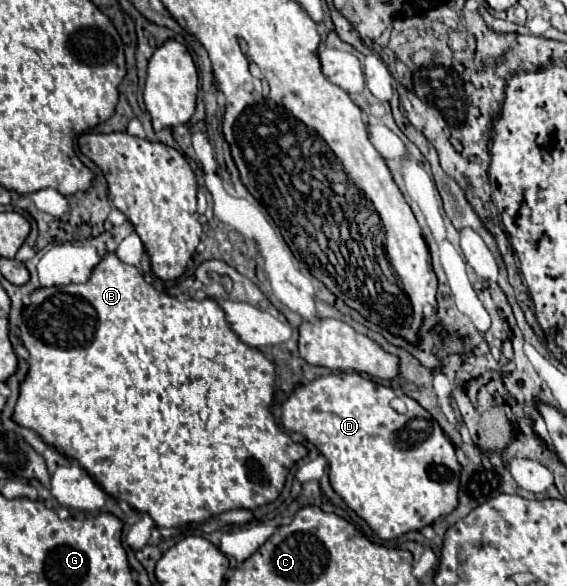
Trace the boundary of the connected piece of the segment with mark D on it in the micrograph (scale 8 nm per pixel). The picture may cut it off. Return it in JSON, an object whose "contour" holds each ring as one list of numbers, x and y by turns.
{"contour":[[338,373,338,375,324,375,324,377,318,377,314,379,312,383,308,385,300,385,298,389,292,391,292,395,284,401,282,405,282,425,288,429,288,431,296,431,300,433,302,437,306,437,310,443,314,443,320,453,328,459,330,463,330,483,334,487,334,491,348,503,348,507,352,511,356,511,358,517,362,517,382,539,396,539,408,531,416,531,416,529,422,529,422,525,432,525,436,519,452,513,456,507,458,507,458,477,460,477,460,463,456,459,456,449,452,445,452,441,446,437,446,433,442,431,442,427,438,425,438,421,426,413,426,409,422,409,422,405,418,405,418,401,402,395,402,401,406,405,404,411,398,411,394,409,392,401,396,401,396,393,392,391,392,387,388,385,380,385,368,377,362,377,360,373]]}

